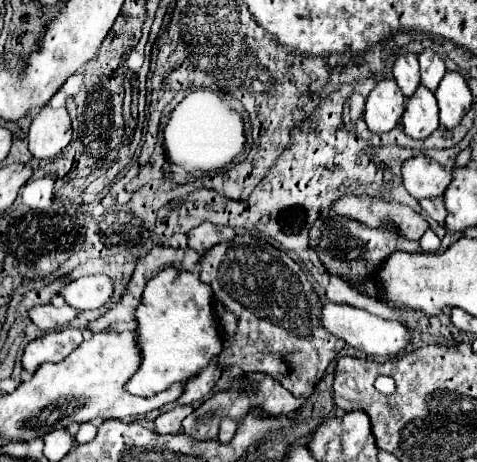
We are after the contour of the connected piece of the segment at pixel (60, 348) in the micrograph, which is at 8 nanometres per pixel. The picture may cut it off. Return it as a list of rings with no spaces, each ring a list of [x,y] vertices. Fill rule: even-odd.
[[[67,328],[67,330],[43,334],[41,338],[33,340],[25,346],[21,366],[27,372],[35,372],[37,366],[43,362],[61,362],[81,342],[83,342],[83,334],[79,328]]]

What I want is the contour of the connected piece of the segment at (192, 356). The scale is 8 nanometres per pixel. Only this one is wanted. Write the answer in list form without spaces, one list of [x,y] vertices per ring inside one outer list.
[[[165,268],[145,284],[139,308],[135,310],[141,364],[139,372],[127,380],[127,392],[149,398],[171,384],[185,384],[209,366],[215,354],[221,352],[221,328],[211,302],[211,286],[199,280],[199,272]]]

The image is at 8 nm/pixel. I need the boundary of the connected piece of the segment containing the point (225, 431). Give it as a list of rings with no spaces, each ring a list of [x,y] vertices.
[[[223,420],[223,424],[219,426],[219,442],[227,444],[233,438],[235,430],[237,430],[237,424],[233,420]]]

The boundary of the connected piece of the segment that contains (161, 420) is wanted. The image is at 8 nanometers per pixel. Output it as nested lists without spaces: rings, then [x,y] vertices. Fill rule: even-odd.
[[[175,406],[173,410],[161,414],[155,420],[159,434],[177,434],[181,430],[181,422],[193,412],[193,406]]]

